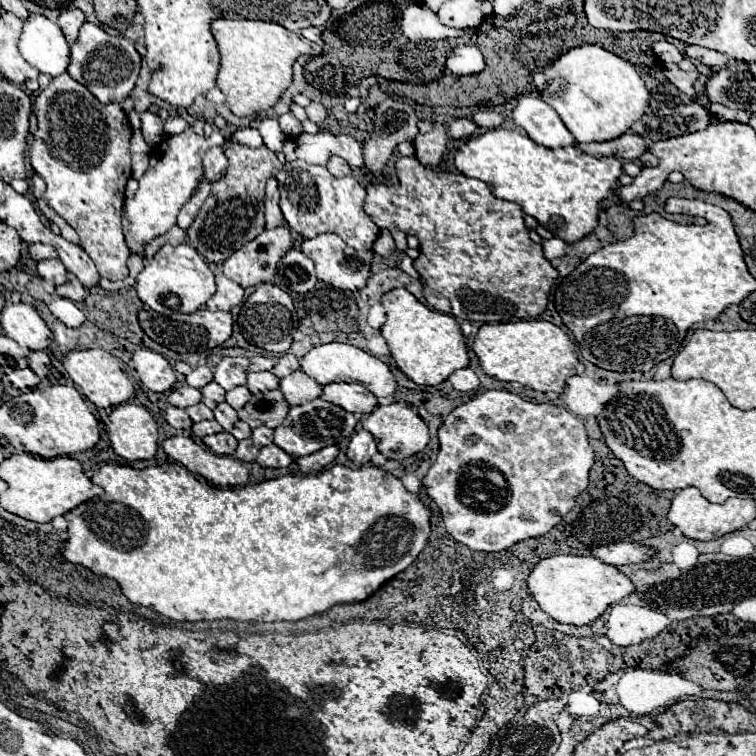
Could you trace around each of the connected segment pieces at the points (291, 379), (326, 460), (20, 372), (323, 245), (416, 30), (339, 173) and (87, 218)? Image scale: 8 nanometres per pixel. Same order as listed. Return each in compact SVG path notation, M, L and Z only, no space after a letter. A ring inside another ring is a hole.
M302 369L290 373L280 381L280 389L286 397L286 401L294 405L304 405L316 397L322 395L322 385L318 385L312 377L308 377Z
M330 445L330 447L324 447L322 451L316 451L314 455L300 457L296 463L302 473L320 473L322 469L326 469L328 465L334 463L336 455L338 455L338 447Z
M18 368L2 375L1 381L4 386L12 386L25 393L36 387L40 383L40 378L30 368Z
M324 233L324 235L318 235L314 239L304 239L300 249L306 257L310 257L314 261L316 277L324 283L338 287L338 289L350 289L350 291L362 289L370 277L370 261L372 261L374 251L356 251L356 249L348 247L334 233Z
M410 5L404 11L404 19L402 19L402 33L410 39L410 41L418 41L418 39L446 39L450 37L459 37L470 34L470 29L456 29L442 25L436 17L436 13L432 13L426 5Z
M332 157L332 159L328 161L328 171L330 171L334 177L346 177L346 175L352 173L350 165L348 165L342 157Z
M68 73L52 77L50 85L34 99L34 115L38 117L38 131L30 145L30 163L34 171L46 181L44 199L48 205L78 233L82 249L94 261L100 277L120 281L128 275L126 259L130 249L122 235L122 207L124 187L130 179L130 137L132 129L126 113L118 103L102 105L84 85L74 81Z

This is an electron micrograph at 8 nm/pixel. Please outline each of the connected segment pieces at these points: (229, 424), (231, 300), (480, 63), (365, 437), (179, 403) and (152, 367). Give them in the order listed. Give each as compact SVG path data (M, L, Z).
M224 401L224 403L220 403L220 405L214 409L214 415L216 415L216 421L218 421L226 431L232 431L234 423L238 421L236 411L234 411L226 401Z
M216 275L216 287L218 287L218 291L206 303L206 309L210 309L210 311L216 311L216 309L230 311L244 297L244 289L224 275Z
M460 45L446 59L446 69L458 77L474 75L484 69L484 57L476 45Z
M362 429L352 435L348 449L346 449L346 455L350 461L354 461L358 465L366 465L366 463L370 463L370 457L374 453L376 453L376 441L374 441L372 433Z
M188 385L178 387L178 389L172 389L172 391L170 391L170 395L168 395L170 405L180 407L180 409L192 407L192 405L200 403L200 399L202 399L202 393L200 393L198 389L194 389L194 387L188 387Z
M136 349L132 355L132 367L138 371L140 381L154 393L164 393L176 383L176 371L172 365L150 349Z

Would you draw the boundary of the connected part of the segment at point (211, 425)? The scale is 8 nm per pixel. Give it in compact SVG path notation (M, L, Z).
M200 421L200 423L194 423L192 425L192 433L196 437L204 437L204 435L214 435L214 433L220 433L224 431L216 421Z

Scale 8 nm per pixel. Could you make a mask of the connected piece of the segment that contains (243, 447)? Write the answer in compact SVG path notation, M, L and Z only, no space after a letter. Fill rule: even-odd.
M244 439L238 443L238 449L234 455L236 455L236 459L240 459L244 463L252 463L252 461L256 461L258 449L252 445L252 439Z

